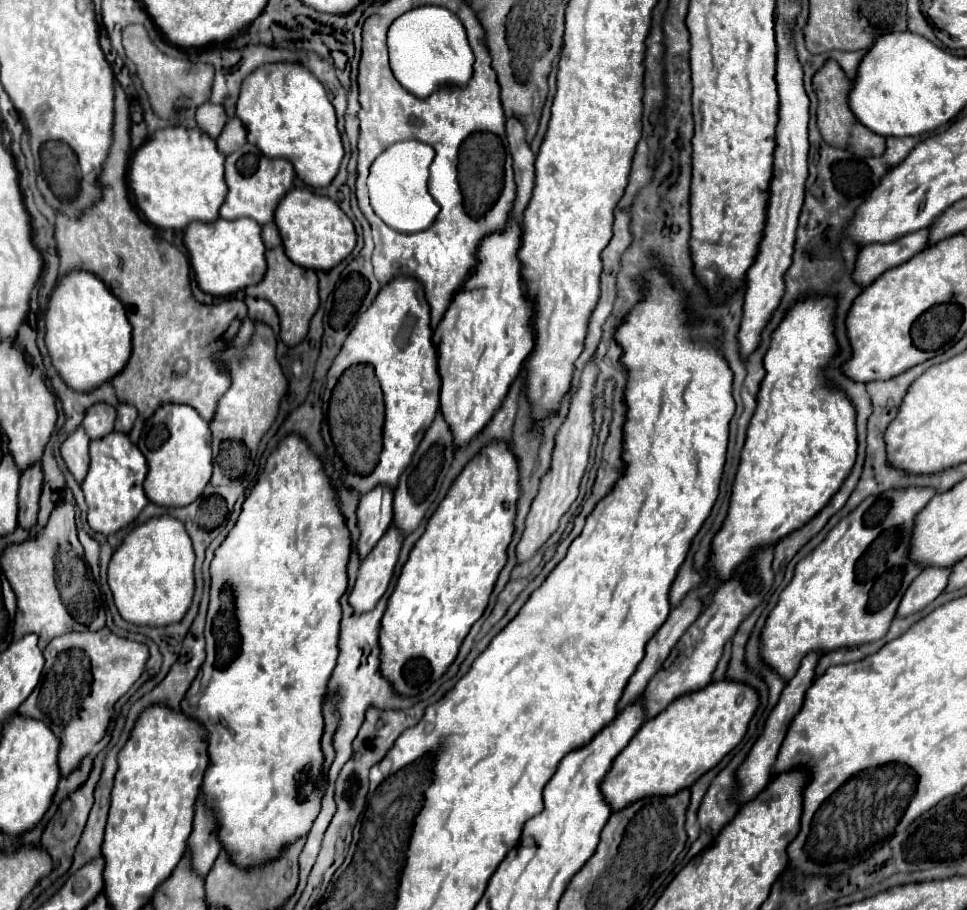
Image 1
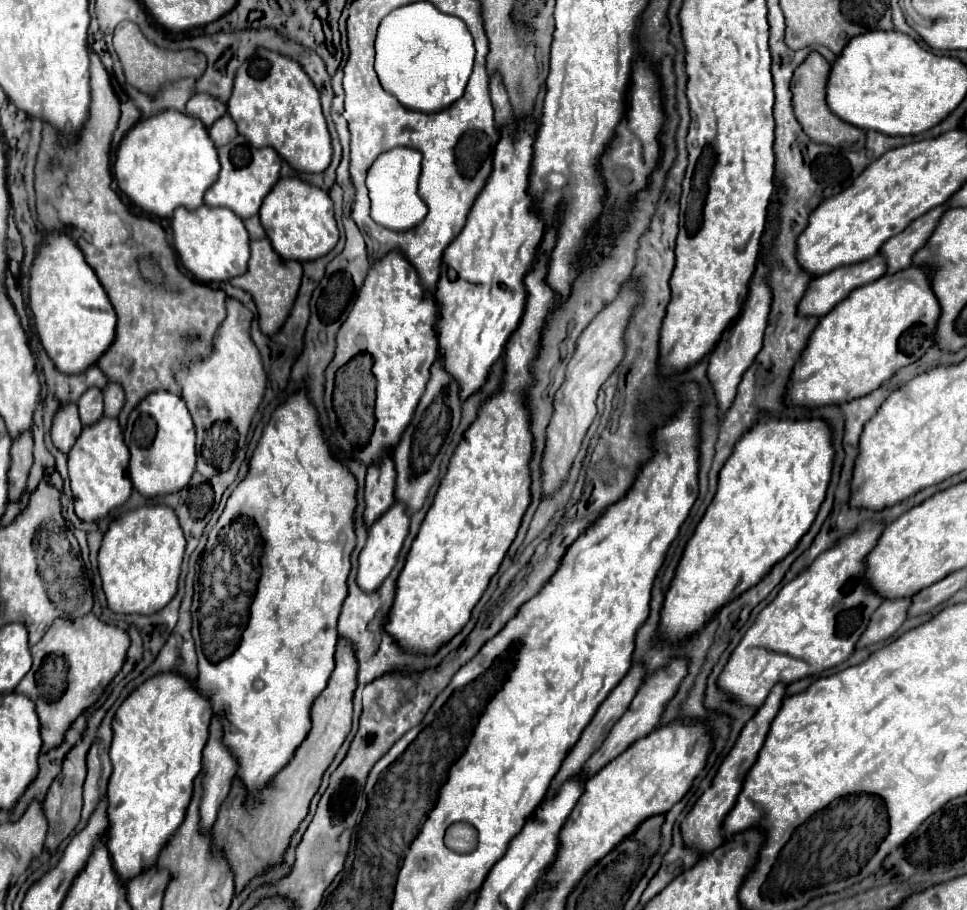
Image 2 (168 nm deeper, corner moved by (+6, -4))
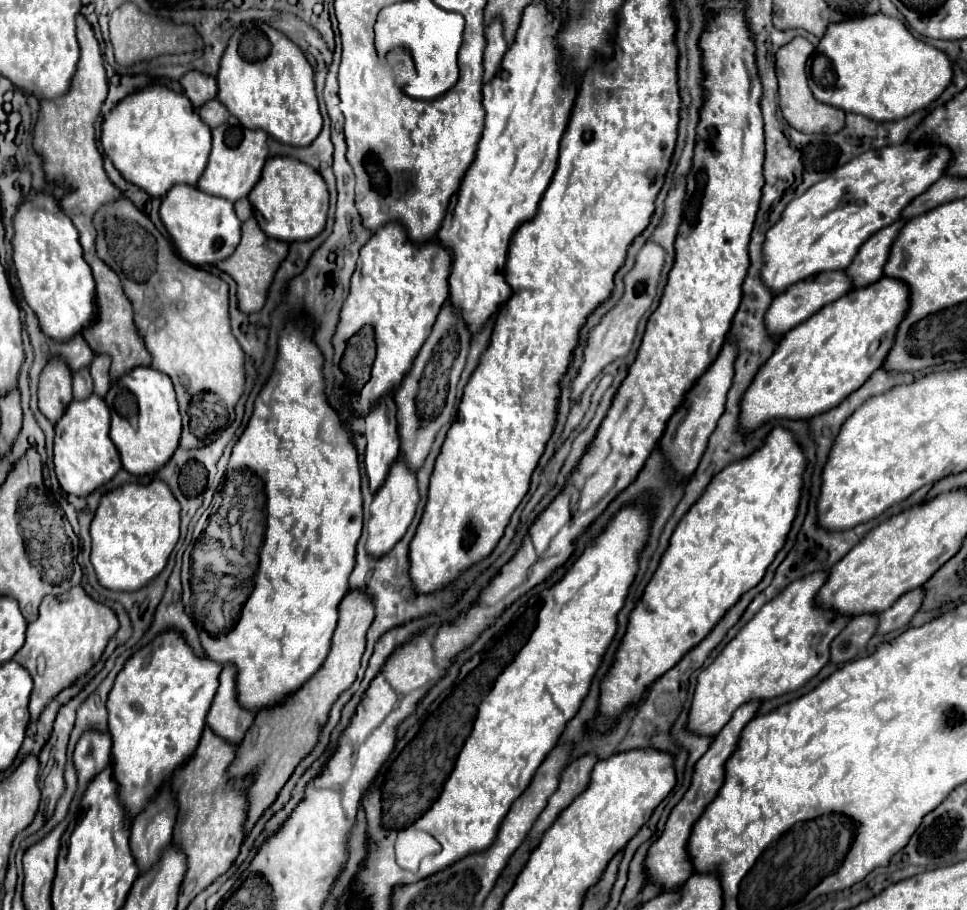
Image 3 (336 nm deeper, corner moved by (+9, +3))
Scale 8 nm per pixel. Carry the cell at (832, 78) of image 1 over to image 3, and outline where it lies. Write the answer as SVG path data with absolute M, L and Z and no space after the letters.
M795 37L775 53L775 71L777 71L777 81L779 81L779 107L781 107L785 121L791 127L799 129L801 133L837 133L839 129L843 129L845 113L837 107L815 101L815 97L811 95L809 85L807 85L805 61L807 61L811 49L813 49L813 45L807 39Z

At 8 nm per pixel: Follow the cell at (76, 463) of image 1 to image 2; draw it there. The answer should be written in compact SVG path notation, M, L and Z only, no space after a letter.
M68 404L62 406L56 416L54 416L54 424L52 424L52 442L54 446L62 452L62 454L70 454L72 446L76 444L78 436L82 434L82 422L78 418L78 408L76 404Z

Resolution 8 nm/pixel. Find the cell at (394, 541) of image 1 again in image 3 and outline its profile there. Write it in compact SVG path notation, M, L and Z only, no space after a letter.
M397 457L387 473L385 483L373 495L367 549L371 549L371 553L387 553L387 549L391 549L391 545L395 545L395 541L399 541L399 537L403 537L403 533L411 525L417 503L419 503L419 489L415 473L407 465L403 465L401 457Z

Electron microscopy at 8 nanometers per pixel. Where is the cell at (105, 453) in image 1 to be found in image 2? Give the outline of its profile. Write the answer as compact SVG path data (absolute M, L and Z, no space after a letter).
M104 416L98 424L86 426L82 430L78 442L74 444L68 456L74 510L82 522L100 520L130 498L134 488L128 476L128 460L130 460L130 452L128 452L128 446L124 444L118 420L110 420Z

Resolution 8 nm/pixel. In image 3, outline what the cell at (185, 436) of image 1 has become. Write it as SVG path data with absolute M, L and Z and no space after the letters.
M135 367L123 377L111 381L105 403L111 413L109 437L119 451L123 469L133 475L147 475L155 473L155 469L171 459L175 445L179 445L181 415L171 379L165 373L153 367Z

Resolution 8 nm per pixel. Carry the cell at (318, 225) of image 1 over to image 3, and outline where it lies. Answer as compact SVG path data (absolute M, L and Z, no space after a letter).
M275 155L267 159L259 185L251 189L249 201L259 215L259 227L279 241L307 241L323 231L327 219L329 193L323 177L309 165L293 159Z

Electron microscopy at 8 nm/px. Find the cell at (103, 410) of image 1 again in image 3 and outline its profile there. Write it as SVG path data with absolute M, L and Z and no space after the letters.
M83 367L73 373L73 397L87 399L91 393L93 393L93 379L89 375L89 369Z

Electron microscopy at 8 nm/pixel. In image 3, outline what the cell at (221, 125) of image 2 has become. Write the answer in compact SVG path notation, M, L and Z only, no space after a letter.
M213 99L213 101L207 101L199 107L199 117L203 117L203 121L213 129L215 125L221 125L229 119L229 111L221 101Z

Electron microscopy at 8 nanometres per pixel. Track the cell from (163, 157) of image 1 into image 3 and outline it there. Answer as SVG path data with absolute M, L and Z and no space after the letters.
M147 85L125 99L121 99L101 123L101 145L107 157L113 161L115 169L133 185L149 193L151 197L163 197L173 185L187 183L195 185L201 177L209 153L211 153L211 129L203 125L197 109L183 93L175 93L165 85Z

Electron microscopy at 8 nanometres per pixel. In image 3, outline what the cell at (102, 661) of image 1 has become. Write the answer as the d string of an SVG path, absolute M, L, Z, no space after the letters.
M81 585L69 589L67 597L43 597L39 617L27 625L25 645L15 653L15 661L23 665L33 677L33 691L29 697L31 719L37 721L47 701L61 689L69 687L79 675L85 675L107 647L107 641L119 629L117 615L103 603L89 597Z

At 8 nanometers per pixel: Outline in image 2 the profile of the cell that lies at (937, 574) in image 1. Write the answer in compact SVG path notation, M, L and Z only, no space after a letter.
M910 596L908 598L896 598L896 600L884 600L882 606L874 612L874 616L870 620L870 628L864 632L862 640L858 642L858 648L890 638L906 620L910 600L912 600Z

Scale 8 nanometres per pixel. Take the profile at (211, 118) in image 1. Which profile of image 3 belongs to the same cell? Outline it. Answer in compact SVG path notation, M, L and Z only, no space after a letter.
M187 71L181 77L181 85L185 89L185 95L191 99L191 103L195 107L217 97L217 81L215 81L215 77L207 75L207 73Z

